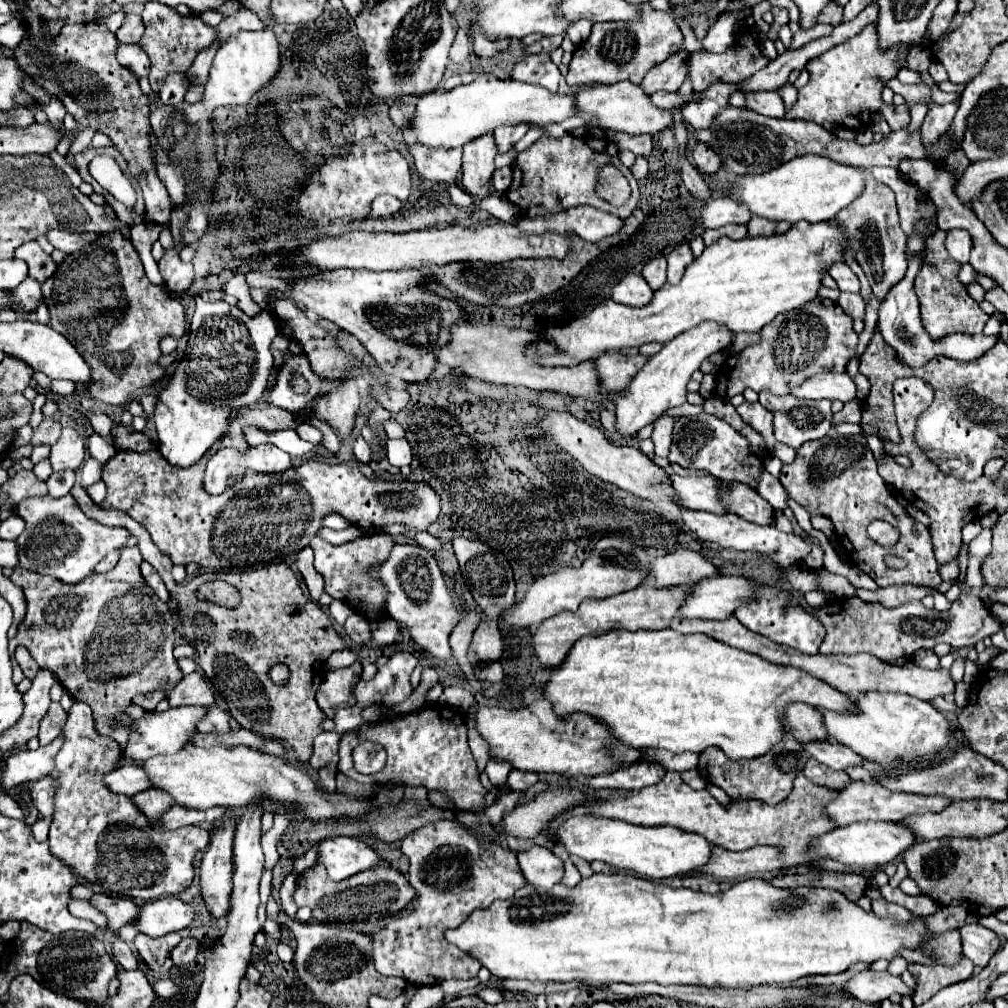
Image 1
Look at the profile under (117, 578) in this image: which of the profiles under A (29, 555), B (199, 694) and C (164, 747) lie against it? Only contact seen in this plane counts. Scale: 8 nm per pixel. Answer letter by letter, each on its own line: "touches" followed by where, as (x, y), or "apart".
A: touches (55, 577)
B: touches (174, 685)
C: touches (129, 736)

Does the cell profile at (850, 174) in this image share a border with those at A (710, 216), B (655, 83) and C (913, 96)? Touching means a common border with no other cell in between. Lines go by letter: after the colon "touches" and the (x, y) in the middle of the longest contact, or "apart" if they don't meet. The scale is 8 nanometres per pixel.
A: touches (741, 202)
B: apart
C: apart

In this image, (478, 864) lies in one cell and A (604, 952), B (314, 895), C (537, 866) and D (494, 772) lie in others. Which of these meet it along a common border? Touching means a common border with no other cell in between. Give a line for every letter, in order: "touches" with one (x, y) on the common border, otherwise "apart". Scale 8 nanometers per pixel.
A: touches (468, 918)
B: touches (412, 887)
C: touches (519, 870)
D: apart

